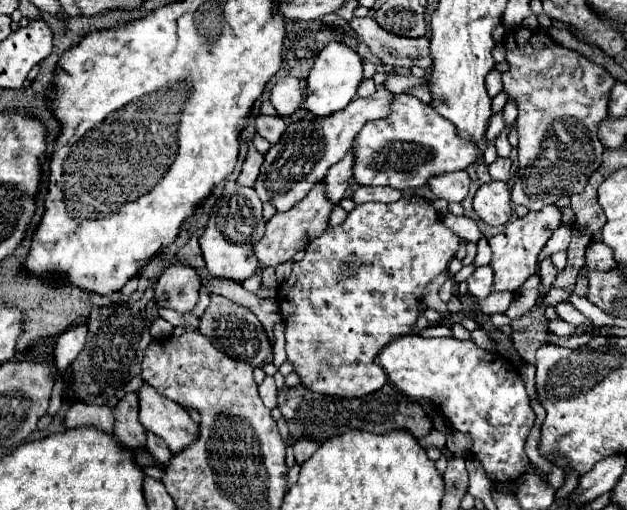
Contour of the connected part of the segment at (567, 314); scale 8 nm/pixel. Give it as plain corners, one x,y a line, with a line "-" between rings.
570,301
558,303
558,305
556,305
556,311
558,311
558,315
560,315
564,321
568,321
568,323
572,323
572,325
576,325
576,327
582,327
584,331
592,331
592,329
594,329
594,325
592,325

